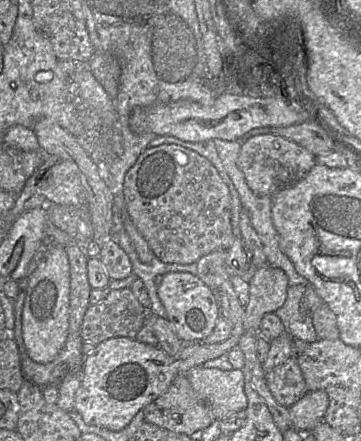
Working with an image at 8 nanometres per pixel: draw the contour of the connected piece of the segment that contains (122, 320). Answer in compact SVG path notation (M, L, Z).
M130 287L111 289L103 300L87 308L82 340L97 345L112 337L134 339L146 323L146 310Z

